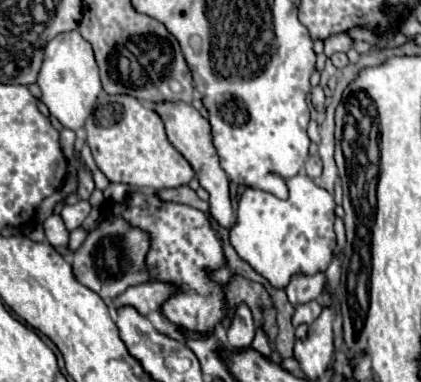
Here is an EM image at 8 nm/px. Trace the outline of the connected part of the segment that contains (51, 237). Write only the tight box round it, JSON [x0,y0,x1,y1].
[42,198,68,247]

